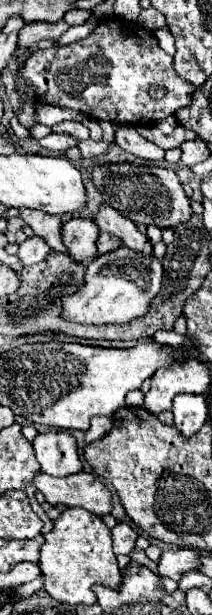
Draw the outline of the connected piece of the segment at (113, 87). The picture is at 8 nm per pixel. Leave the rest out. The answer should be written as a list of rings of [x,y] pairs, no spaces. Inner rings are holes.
[[[115,16],[101,20],[82,41],[74,41],[60,49],[38,49],[18,73],[22,81],[18,92],[24,102],[18,111],[18,119],[26,129],[36,124],[37,103],[74,109],[92,119],[118,125],[158,123],[168,115],[174,115],[180,105],[188,105],[190,93],[194,91],[176,75],[172,57],[160,49],[154,31]],[[150,87],[162,87],[166,91],[164,97],[150,97]]]

